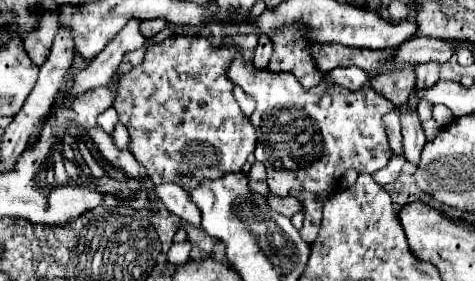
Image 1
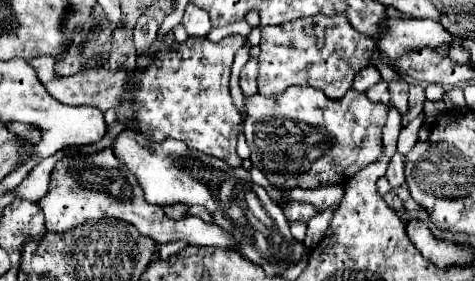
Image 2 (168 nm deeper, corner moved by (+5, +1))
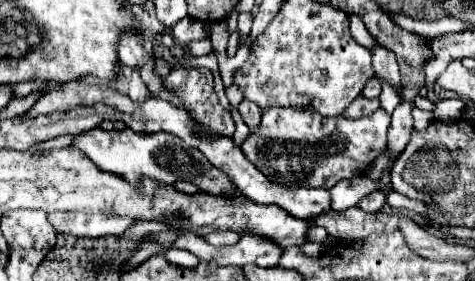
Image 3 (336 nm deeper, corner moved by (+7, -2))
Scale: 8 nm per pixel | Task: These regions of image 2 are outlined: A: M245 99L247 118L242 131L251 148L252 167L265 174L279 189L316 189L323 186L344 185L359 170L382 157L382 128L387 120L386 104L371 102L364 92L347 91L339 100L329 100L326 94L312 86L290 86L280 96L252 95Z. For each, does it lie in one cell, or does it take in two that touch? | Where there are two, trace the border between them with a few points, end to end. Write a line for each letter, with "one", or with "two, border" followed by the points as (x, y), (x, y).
A: one

